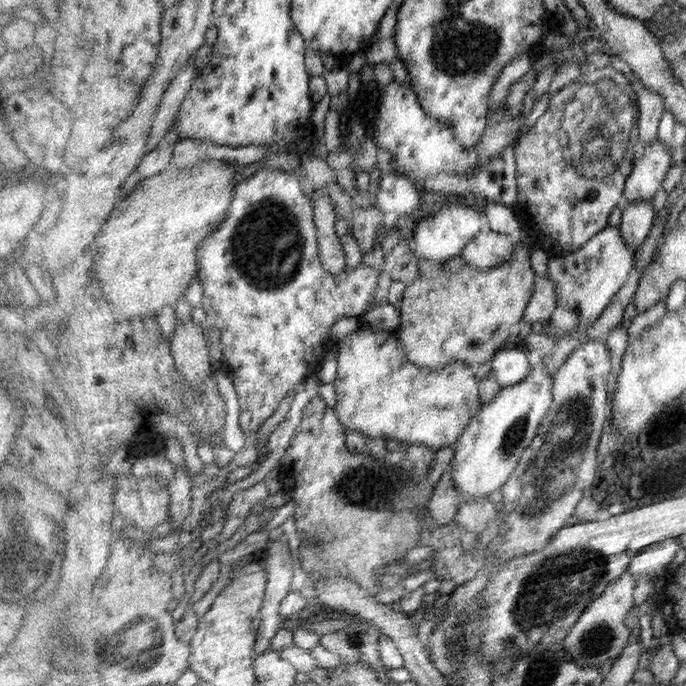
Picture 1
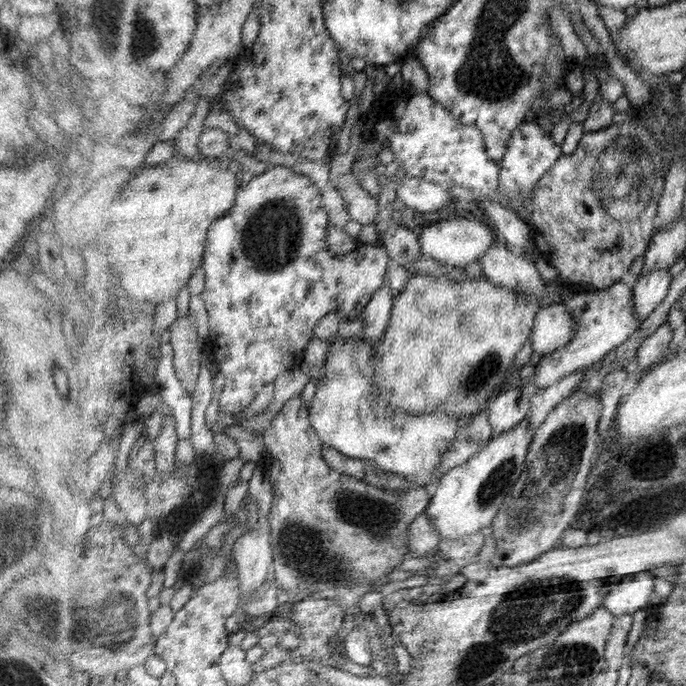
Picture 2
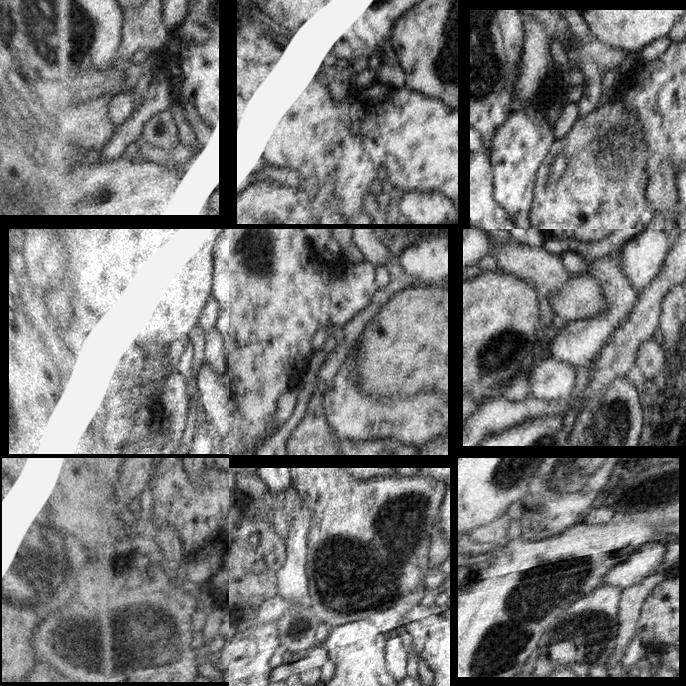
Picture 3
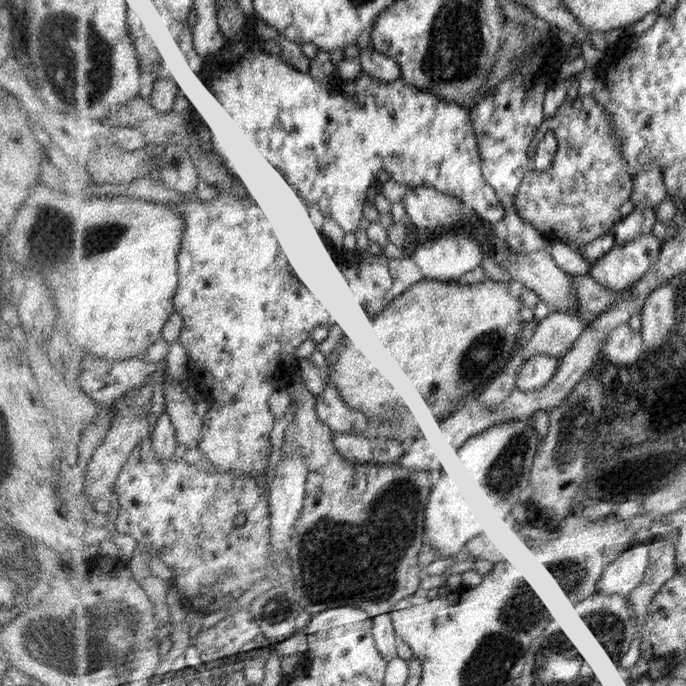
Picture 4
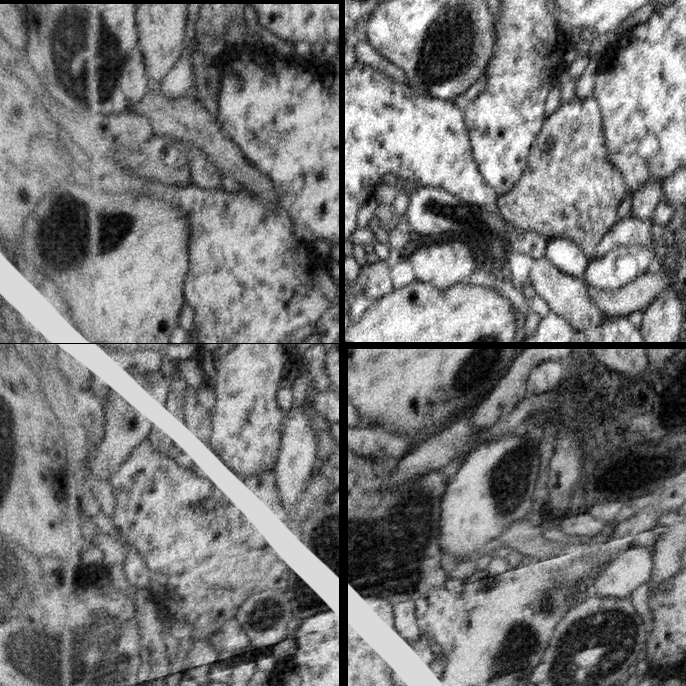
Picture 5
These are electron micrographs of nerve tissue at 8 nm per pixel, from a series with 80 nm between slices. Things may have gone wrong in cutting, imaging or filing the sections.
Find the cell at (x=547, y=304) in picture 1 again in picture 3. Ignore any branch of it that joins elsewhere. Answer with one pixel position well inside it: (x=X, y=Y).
(x=585, y=295)

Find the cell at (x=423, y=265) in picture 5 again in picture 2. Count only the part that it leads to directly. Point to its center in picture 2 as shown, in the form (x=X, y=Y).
(x=457, y=242)

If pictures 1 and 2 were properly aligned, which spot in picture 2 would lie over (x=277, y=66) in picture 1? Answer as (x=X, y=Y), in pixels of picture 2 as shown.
(x=313, y=70)

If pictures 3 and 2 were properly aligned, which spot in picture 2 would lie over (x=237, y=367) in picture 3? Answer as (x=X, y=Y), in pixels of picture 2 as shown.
(x=228, y=347)

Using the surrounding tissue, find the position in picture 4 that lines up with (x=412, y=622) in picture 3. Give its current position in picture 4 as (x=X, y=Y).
(x=401, y=611)

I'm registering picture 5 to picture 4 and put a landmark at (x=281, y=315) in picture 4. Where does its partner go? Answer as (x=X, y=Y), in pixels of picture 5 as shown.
(x=295, y=304)

